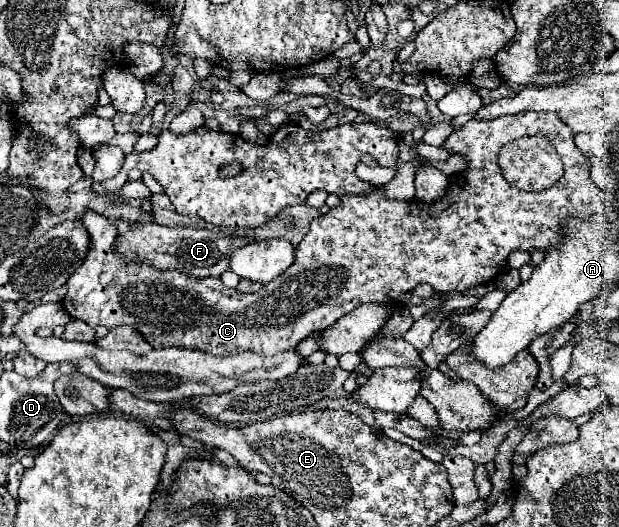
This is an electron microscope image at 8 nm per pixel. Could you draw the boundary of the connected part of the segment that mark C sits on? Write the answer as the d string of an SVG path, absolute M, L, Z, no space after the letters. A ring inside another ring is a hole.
M523 111L517 115L503 115L489 121L473 119L467 121L459 131L453 131L449 135L449 139L445 141L445 149L449 149L451 153L461 153L469 159L469 167L461 173L461 177L465 179L465 187L449 185L447 195L431 205L415 201L389 201L381 195L377 187L373 187L373 191L367 195L343 195L339 207L329 209L327 215L321 215L311 223L309 233L297 245L295 263L283 275L263 285L263 289L257 293L239 293L237 289L225 287L221 279L191 279L181 271L159 271L151 265L125 263L119 255L111 251L111 245L117 237L115 223L89 209L81 217L91 235L89 253L81 267L69 277L67 295L61 303L73 319L81 319L91 327L103 325L111 329L117 325L131 325L155 349L201 349L213 355L235 355L251 349L265 355L275 355L279 351L295 347L313 331L331 327L339 317L351 313L361 303L383 303L389 307L399 307L401 295L405 291L413 291L419 283L429 283L435 291L465 291L475 285L487 283L507 267L507 255L511 251L547 251L551 245L559 243L559 229L567 215L589 217L595 213L597 187L589 177L589 161L575 145L573 131L555 113ZM525 135L547 137L555 145L555 151L565 165L563 177L549 189L537 193L527 193L511 187L503 179L497 161L503 145Z

